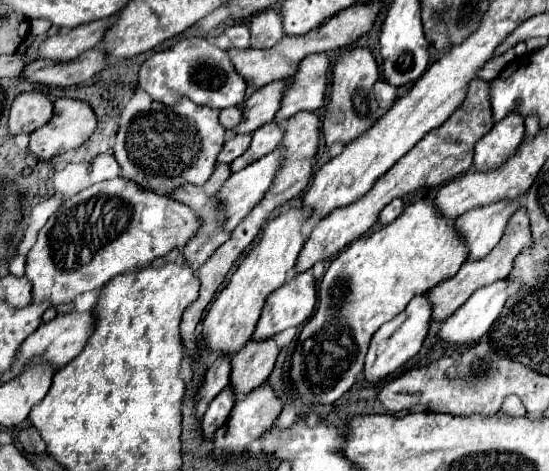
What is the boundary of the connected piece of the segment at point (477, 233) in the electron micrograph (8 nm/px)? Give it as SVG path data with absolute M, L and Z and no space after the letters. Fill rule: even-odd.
M523 196L515 200L499 200L487 206L479 206L461 214L455 224L463 240L469 248L469 258L483 258L487 256L493 246L501 240L509 218L521 208Z

